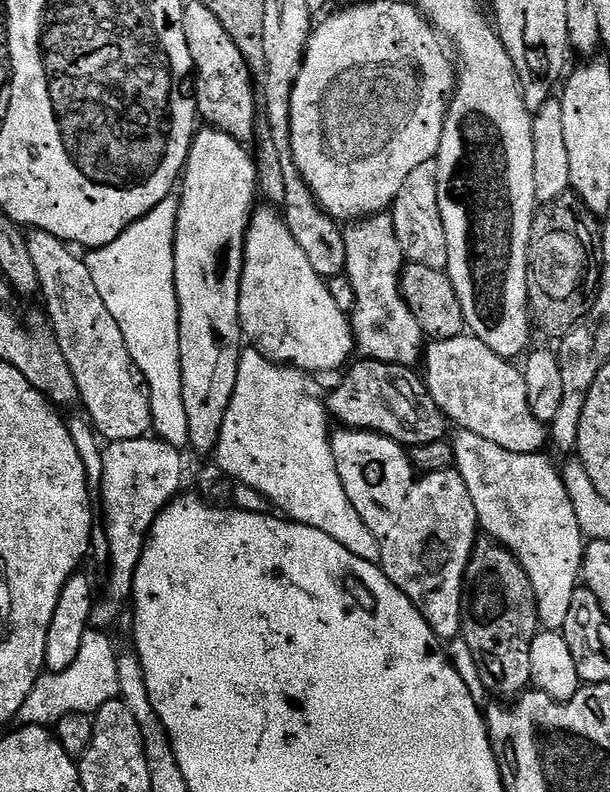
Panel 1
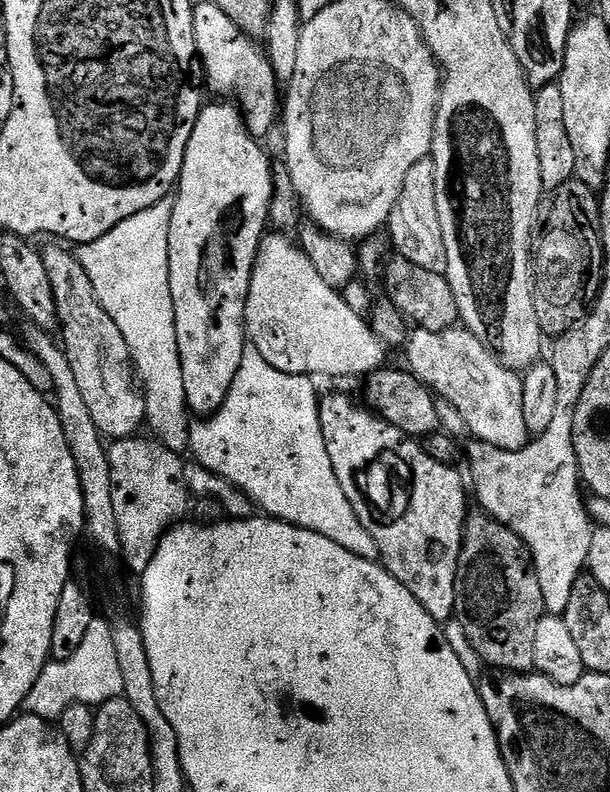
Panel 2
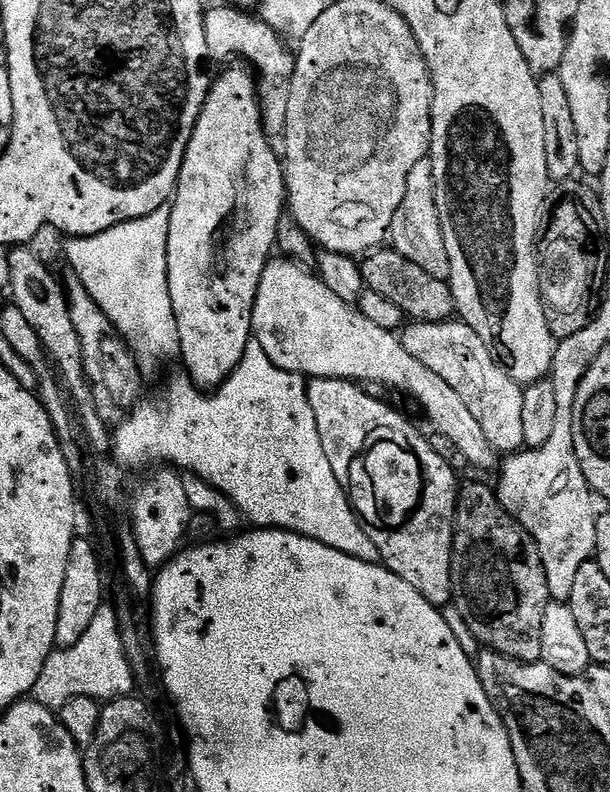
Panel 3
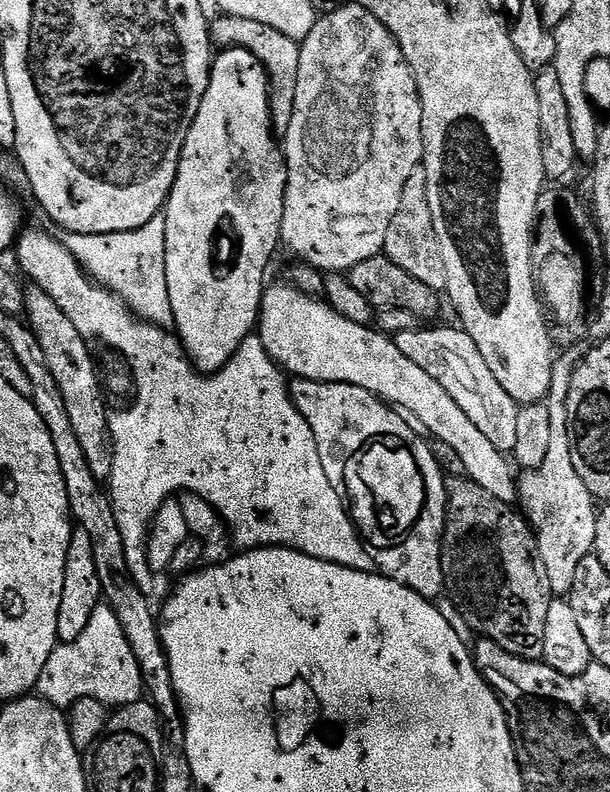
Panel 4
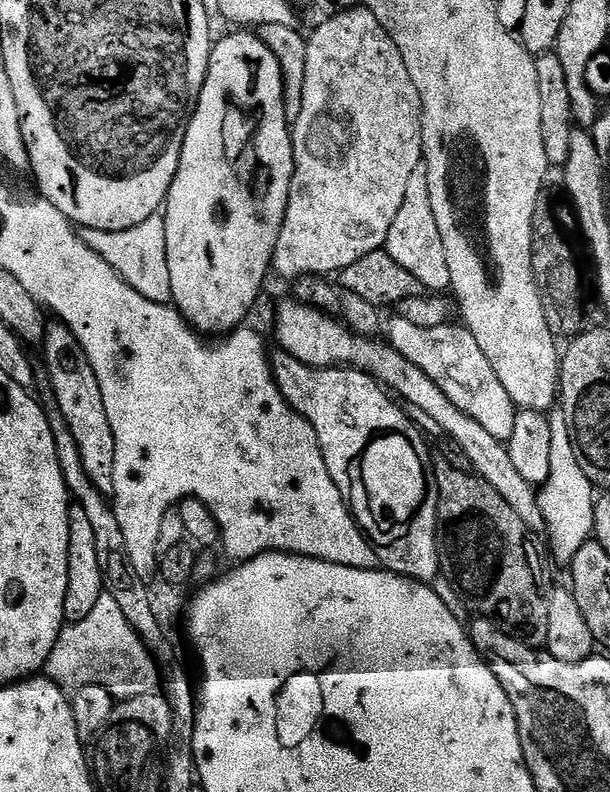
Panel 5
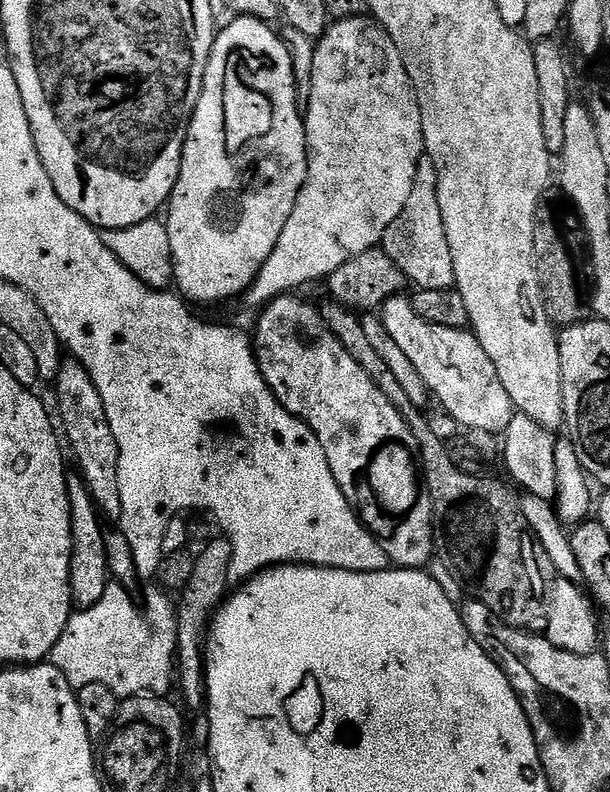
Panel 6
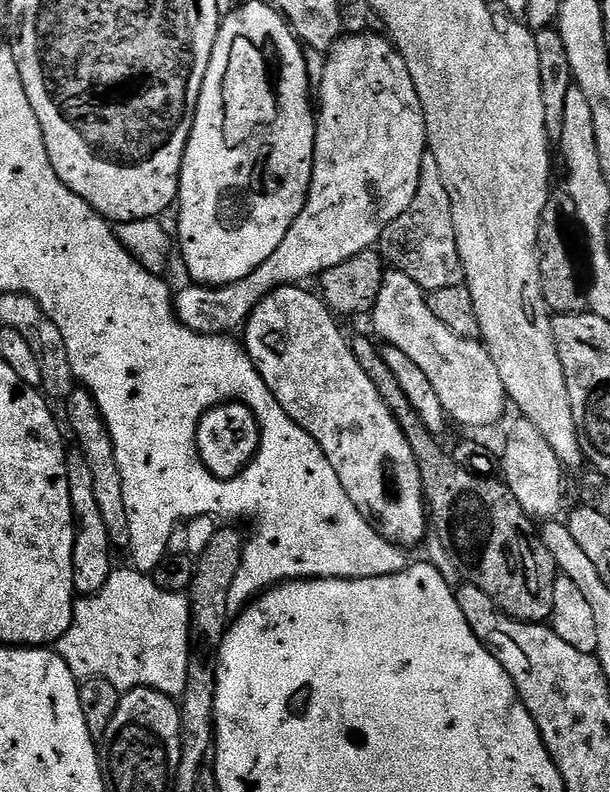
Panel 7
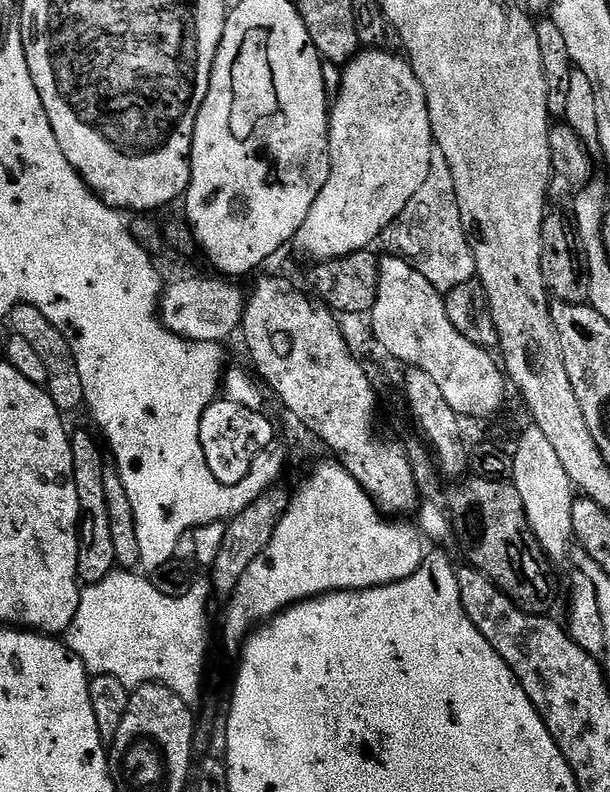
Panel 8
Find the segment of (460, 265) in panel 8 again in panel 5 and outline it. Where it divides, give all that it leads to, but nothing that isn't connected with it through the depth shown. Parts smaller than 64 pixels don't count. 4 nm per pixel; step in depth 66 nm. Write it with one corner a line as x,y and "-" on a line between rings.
423,162
416,167
414,174
410,174
406,198
402,198
398,218
394,218
390,226
386,251
403,272
413,280
419,280
425,289
436,290
440,288
440,283
450,281
450,270
446,266
446,246
442,246
442,234
438,234
438,221
434,219
434,209
430,206
430,178

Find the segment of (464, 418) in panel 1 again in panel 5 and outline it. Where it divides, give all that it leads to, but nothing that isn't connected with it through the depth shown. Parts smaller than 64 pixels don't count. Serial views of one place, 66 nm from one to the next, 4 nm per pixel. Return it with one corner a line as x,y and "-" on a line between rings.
401,318
393,321
386,328
386,336
392,347
405,354
416,352
415,364
433,378
445,376
448,379
446,388
452,401
467,416
477,420
482,430
494,434
494,438
507,442
510,434
514,434
518,409
510,394
506,394
506,386
498,382
498,374
494,374
494,366
490,366
486,354
482,354
482,346
478,346
474,334
463,326
423,329
422,326
414,326
414,323

